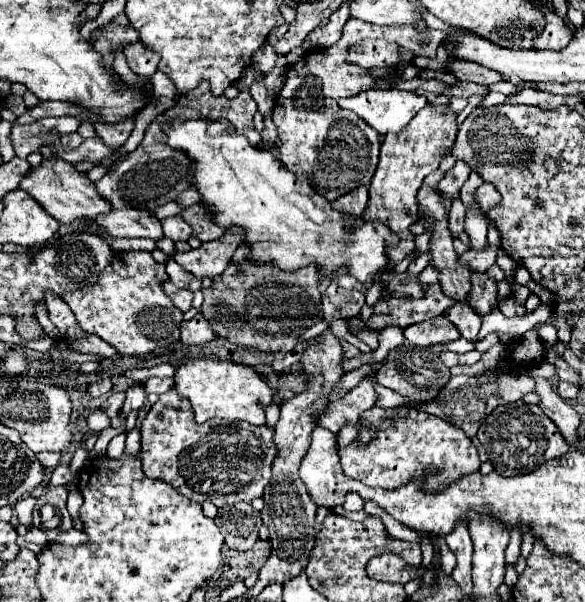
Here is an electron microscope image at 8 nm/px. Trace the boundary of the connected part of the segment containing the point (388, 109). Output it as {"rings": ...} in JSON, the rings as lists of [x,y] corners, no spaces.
{"rings":[[[368,89],[354,97],[340,99],[338,105],[354,111],[372,129],[376,129],[380,135],[386,135],[402,131],[410,123],[412,115],[426,105],[426,99],[412,91]]]}

